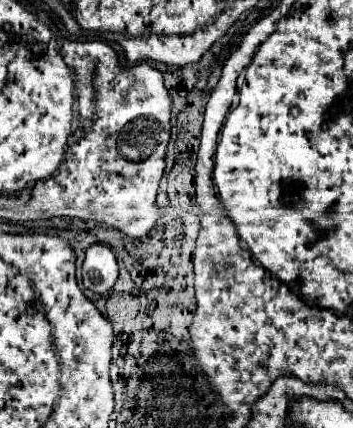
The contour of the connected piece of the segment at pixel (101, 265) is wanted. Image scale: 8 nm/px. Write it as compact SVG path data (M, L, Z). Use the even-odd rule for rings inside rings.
M95 243L87 249L87 257L83 261L83 285L85 289L105 295L113 289L119 275L117 259L111 249L103 243Z

